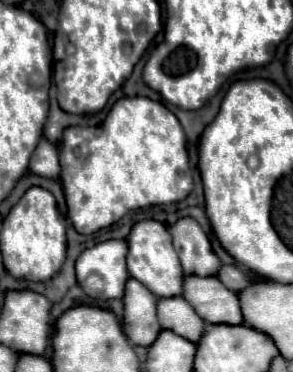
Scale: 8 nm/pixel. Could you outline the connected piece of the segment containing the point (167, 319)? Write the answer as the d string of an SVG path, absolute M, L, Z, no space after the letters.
M181 296L161 298L157 302L157 318L161 328L173 330L175 334L197 342L205 330L205 322L197 316L197 312L183 300Z

